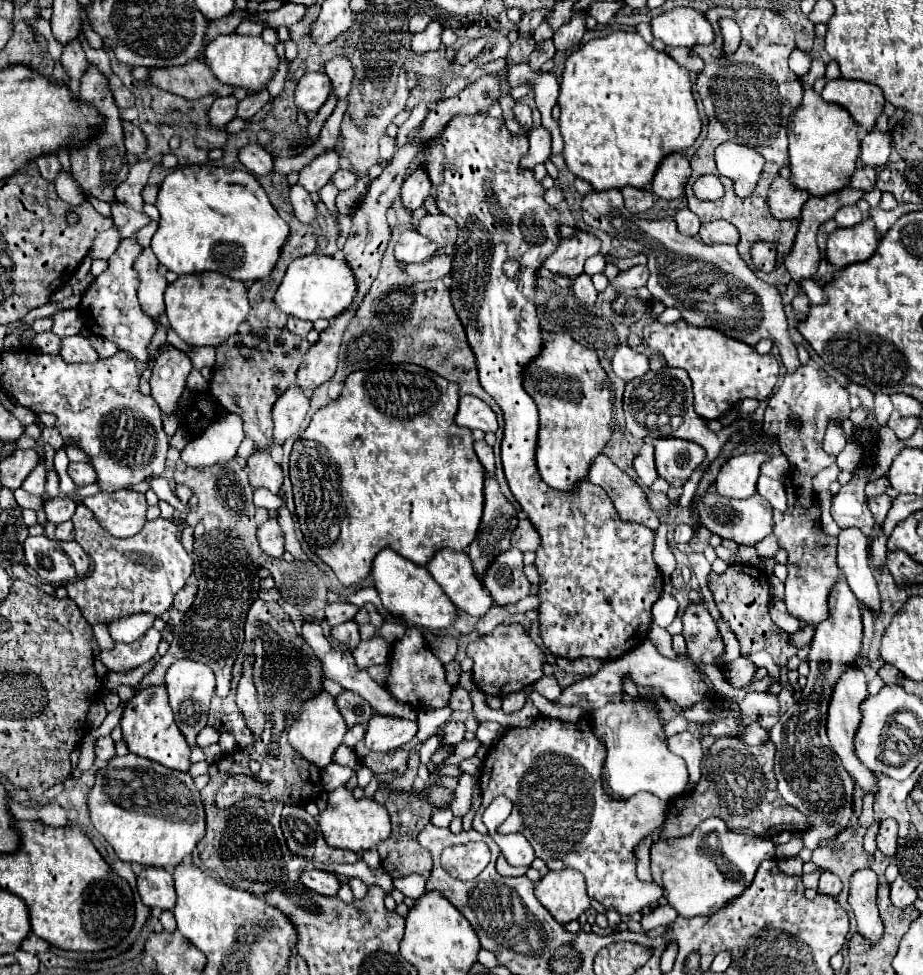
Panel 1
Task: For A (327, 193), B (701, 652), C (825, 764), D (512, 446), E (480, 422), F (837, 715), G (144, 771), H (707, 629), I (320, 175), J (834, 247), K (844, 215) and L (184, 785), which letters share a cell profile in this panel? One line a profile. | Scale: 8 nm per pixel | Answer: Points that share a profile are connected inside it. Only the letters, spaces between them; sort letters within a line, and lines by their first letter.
A
B H
C
D
E
F
G L
I
J
K

